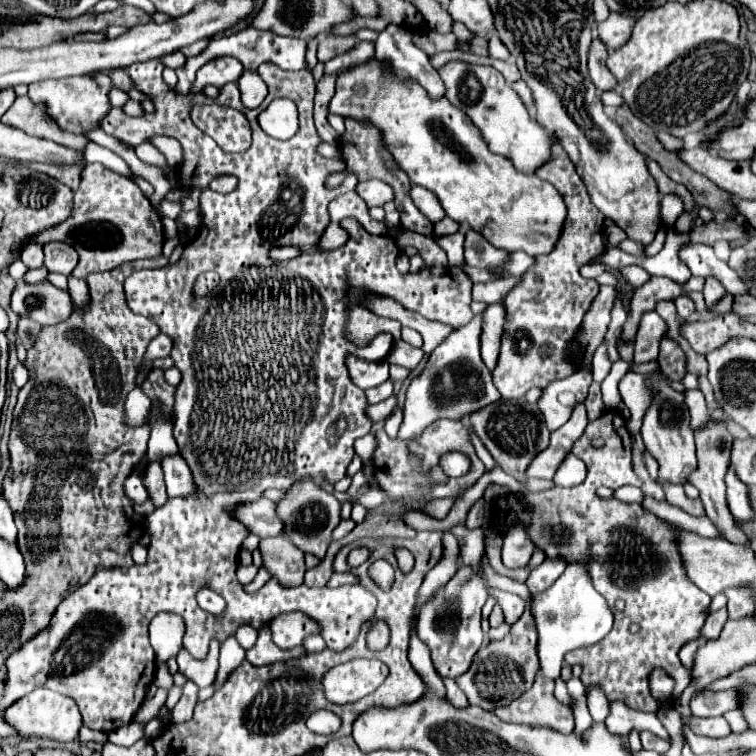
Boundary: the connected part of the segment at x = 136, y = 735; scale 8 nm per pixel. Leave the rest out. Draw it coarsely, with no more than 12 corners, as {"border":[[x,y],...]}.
{"border":[[132,720],[110,732],[109,741],[124,747],[144,738],[145,725]]}

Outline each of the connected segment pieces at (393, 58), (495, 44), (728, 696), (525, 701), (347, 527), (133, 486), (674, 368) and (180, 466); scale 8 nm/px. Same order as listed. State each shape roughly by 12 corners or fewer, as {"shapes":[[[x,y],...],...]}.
{"shapes":[[[389,24],[375,42],[375,58],[415,78],[431,98],[445,94],[411,30]],[[497,34],[489,38],[489,56],[509,60],[507,46]],[[733,690],[701,692],[691,700],[695,717],[721,716],[739,706]],[[541,672],[497,718],[569,734],[573,712]],[[342,519],[332,539],[344,538],[355,527],[352,519]],[[129,476],[124,490],[135,505],[148,499],[142,477]],[[661,340],[657,362],[669,380],[685,376],[685,354]],[[181,456],[163,458],[169,498],[197,494]]]}

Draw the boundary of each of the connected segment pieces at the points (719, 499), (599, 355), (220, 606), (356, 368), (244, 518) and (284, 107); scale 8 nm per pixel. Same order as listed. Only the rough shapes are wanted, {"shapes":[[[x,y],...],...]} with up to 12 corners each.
{"shapes":[[[725,420],[694,431],[699,488],[725,540],[749,546],[725,500],[733,434]],[[607,342],[593,356],[595,382],[603,382],[611,370]],[[199,590],[197,602],[205,612],[221,616],[225,600],[213,590]],[[347,356],[351,380],[369,390],[389,378],[389,362]],[[267,498],[229,510],[259,538],[283,534]],[[275,98],[259,126],[277,140],[289,140],[299,128],[297,106]]]}

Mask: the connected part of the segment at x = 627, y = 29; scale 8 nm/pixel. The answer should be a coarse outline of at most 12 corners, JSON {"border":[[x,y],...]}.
{"border":[[611,12],[599,38],[617,50],[631,38],[635,18]]}

